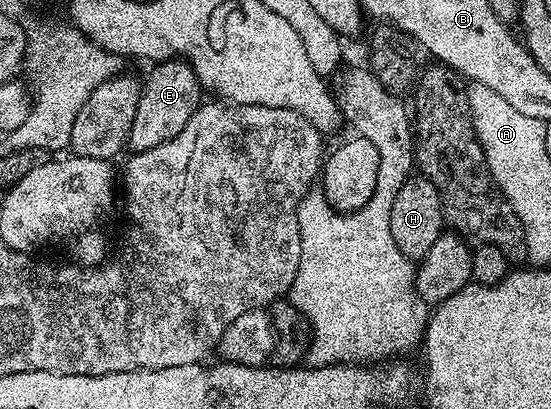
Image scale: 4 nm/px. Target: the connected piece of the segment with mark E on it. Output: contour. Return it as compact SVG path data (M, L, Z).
M162 61L150 69L153 70L150 71L149 78L144 78L139 107L135 111L135 120L131 122L128 148L133 153L159 147L159 143L167 143L167 139L175 139L175 135L179 135L179 131L187 127L187 119L195 115L198 105L203 101L201 84L188 61Z

